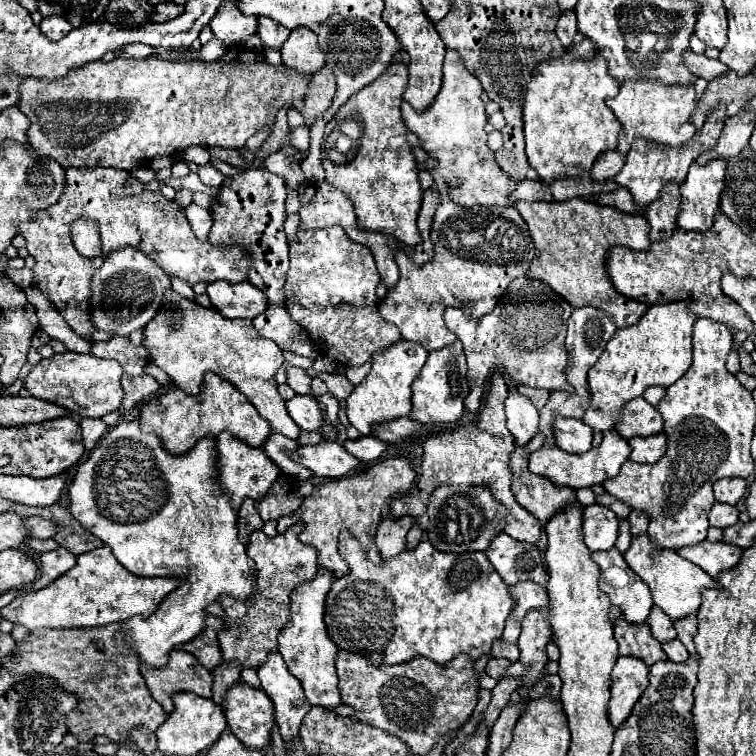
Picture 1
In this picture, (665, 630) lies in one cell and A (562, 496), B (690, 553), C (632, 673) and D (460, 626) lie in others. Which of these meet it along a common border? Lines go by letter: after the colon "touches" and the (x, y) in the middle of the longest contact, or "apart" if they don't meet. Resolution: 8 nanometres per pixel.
A: apart
B: apart
C: apart
D: apart

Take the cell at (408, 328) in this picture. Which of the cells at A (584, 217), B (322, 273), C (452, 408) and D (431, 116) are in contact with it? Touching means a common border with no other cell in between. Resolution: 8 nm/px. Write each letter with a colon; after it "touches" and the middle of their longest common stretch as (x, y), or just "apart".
A: touches (529, 236)
B: touches (388, 320)
C: touches (444, 346)
D: touches (477, 204)

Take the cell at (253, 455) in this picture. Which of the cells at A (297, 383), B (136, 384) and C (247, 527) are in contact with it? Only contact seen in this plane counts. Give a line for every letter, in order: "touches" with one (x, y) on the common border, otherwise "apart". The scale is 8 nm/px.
A: apart
B: apart
C: touches (245, 499)

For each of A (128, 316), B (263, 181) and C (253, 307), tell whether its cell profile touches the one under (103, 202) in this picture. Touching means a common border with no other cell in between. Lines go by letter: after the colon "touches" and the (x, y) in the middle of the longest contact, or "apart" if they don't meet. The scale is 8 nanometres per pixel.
A: touches (101, 265)
B: touches (234, 246)
C: touches (228, 281)

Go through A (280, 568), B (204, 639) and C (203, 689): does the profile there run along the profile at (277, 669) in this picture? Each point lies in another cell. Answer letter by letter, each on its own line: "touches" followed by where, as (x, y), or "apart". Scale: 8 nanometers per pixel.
A: touches (265, 659)
B: apart
C: apart

